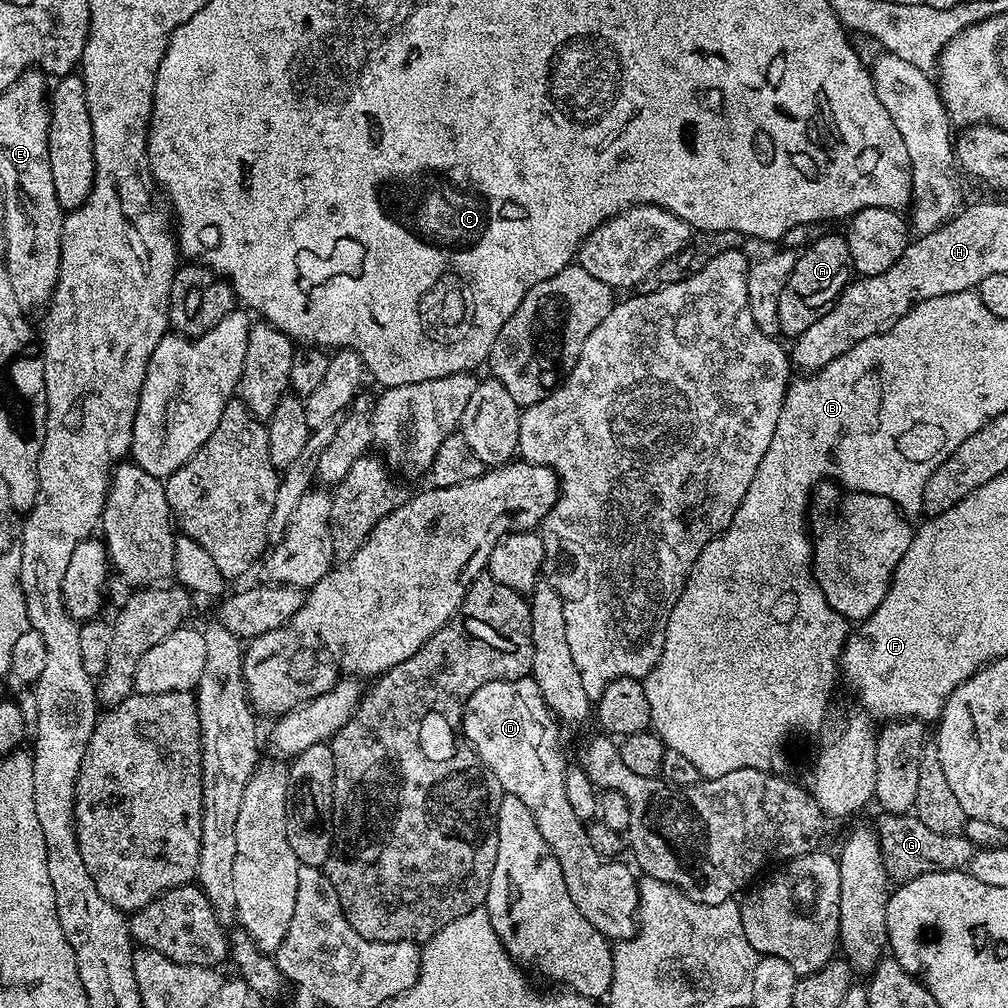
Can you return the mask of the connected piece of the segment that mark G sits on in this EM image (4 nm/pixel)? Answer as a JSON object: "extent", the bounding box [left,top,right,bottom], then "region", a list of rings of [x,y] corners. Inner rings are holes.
{"extent":[874,812,974,882],"region":[[[884,812],[877,818],[876,824],[874,823],[874,831],[880,843],[889,881],[892,882],[913,880],[922,874],[967,869],[974,851],[974,846],[963,834],[938,834],[914,814]]]}

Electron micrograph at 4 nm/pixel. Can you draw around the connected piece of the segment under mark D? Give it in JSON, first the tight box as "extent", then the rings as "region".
{"extent":[462,676,640,941],"region":[[[522,676],[518,680],[491,680],[474,690],[464,707],[462,736],[479,754],[480,761],[491,770],[494,778],[498,778],[505,794],[519,798],[526,810],[534,814],[534,822],[538,822],[538,834],[546,838],[546,846],[550,846],[554,858],[558,858],[558,866],[562,866],[562,878],[566,878],[566,890],[570,890],[570,899],[574,906],[578,906],[582,918],[586,918],[586,922],[590,922],[590,926],[608,937],[609,941],[628,940],[638,927],[640,886],[637,873],[631,867],[628,869],[623,859],[609,859],[594,850],[585,821],[574,814],[566,798],[566,761],[560,749],[560,732],[556,727],[558,721],[542,698],[542,690],[538,690],[531,676]]]}

